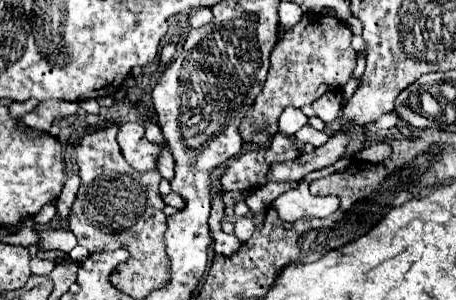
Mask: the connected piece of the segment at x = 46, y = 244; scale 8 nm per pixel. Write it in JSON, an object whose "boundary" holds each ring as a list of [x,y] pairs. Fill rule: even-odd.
{"boundary":[[[38,228],[36,234],[38,234],[36,248],[40,252],[60,250],[68,254],[76,246],[76,236],[68,228]]]}

